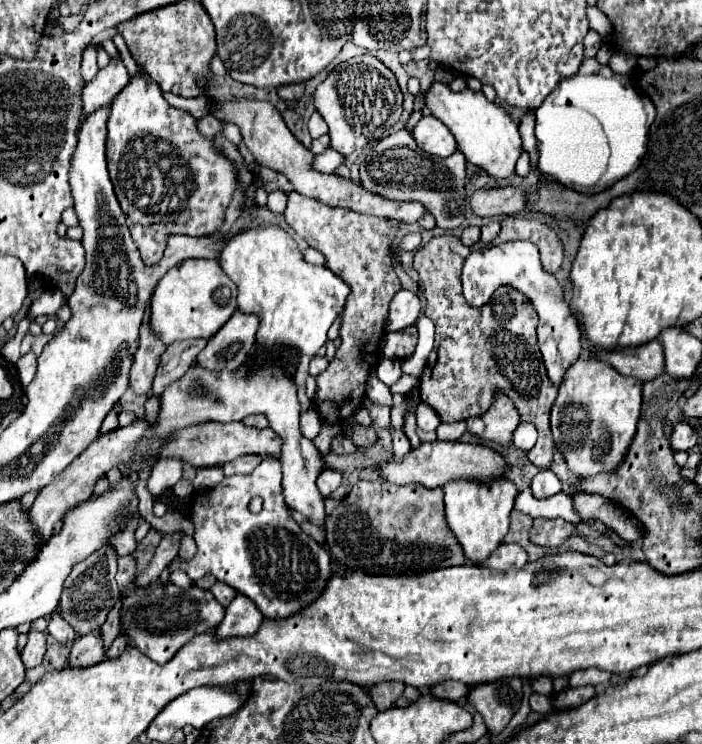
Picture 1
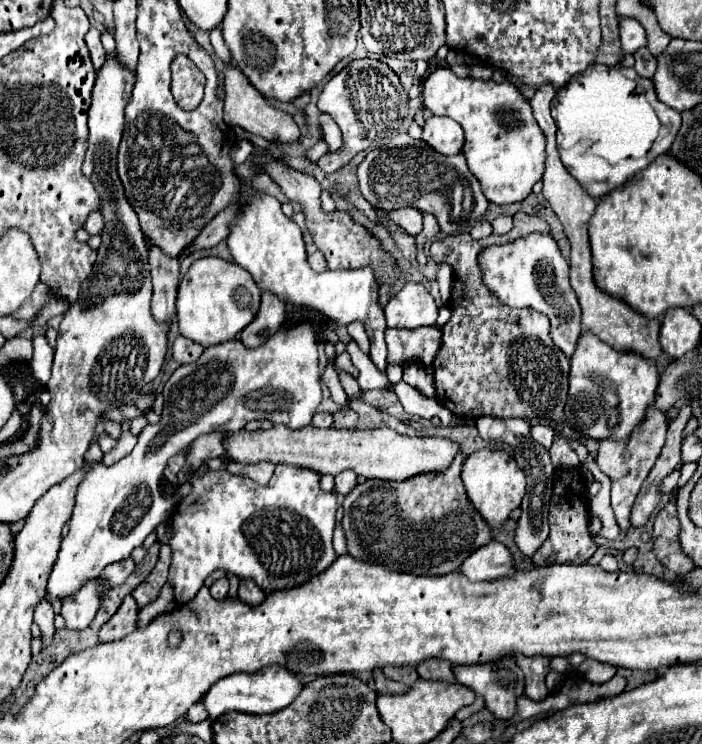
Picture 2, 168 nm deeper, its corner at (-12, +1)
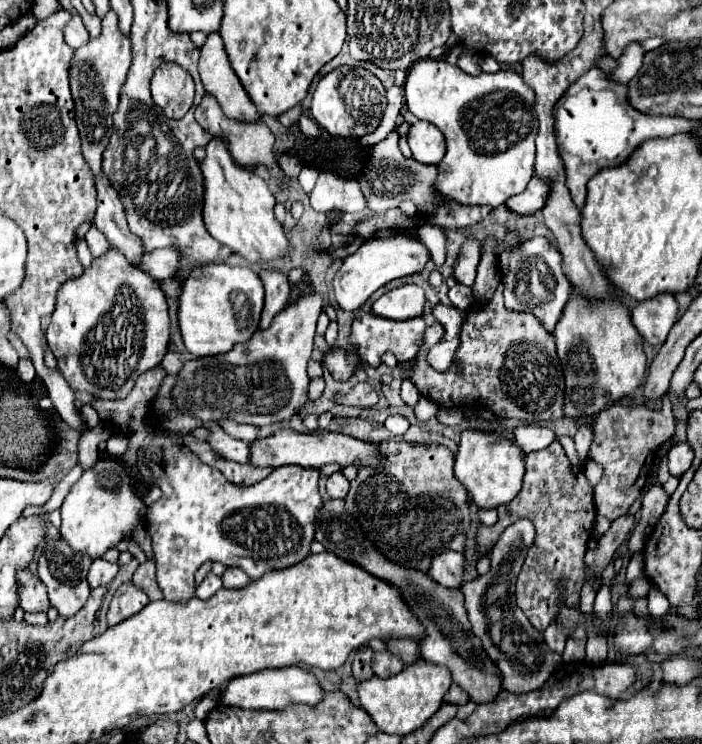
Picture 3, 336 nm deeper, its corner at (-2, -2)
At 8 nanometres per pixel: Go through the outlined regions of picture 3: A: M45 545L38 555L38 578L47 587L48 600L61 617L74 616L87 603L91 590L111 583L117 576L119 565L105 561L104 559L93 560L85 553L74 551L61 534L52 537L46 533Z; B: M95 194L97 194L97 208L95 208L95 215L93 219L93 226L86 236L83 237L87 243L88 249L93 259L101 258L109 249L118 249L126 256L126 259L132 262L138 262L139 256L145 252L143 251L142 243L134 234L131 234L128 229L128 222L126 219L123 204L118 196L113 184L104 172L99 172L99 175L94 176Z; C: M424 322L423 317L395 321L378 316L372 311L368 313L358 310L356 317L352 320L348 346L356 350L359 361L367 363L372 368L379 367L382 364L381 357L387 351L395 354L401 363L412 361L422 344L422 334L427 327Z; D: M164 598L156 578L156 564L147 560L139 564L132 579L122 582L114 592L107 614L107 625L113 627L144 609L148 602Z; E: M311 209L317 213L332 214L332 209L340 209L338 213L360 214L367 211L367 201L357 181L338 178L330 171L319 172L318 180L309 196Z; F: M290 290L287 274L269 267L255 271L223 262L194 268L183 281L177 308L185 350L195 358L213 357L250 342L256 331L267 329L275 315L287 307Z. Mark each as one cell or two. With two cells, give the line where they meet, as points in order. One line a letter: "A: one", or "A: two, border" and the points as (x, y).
A: two, border (93, 560), (86, 575), (90, 590)
B: two, border (93, 226), (105, 236), (111, 247)
C: one
D: two, border (131, 579), (141, 589), (151, 600)
E: one
F: two, border (258, 271), (257, 273), (264, 290), (264, 302), (258, 324), (259, 329)

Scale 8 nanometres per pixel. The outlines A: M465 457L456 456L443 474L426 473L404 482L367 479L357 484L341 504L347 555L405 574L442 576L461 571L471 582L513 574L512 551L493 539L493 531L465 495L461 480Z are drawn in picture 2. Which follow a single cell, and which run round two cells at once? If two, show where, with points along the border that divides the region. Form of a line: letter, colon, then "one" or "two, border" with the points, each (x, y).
A: two, border (492, 539), (478, 547), (459, 566), (459, 570)

